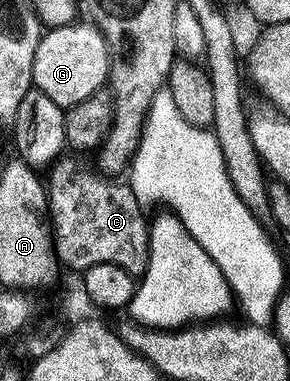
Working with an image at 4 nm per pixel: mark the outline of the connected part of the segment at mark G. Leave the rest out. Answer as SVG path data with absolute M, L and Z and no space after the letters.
M73 23L61 29L48 29L38 47L38 55L34 55L34 89L52 99L58 107L65 111L73 109L78 103L86 103L109 84L112 75L113 54L108 48L108 41L101 35L95 24L80 25Z

